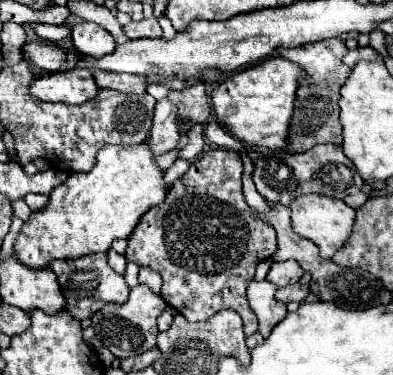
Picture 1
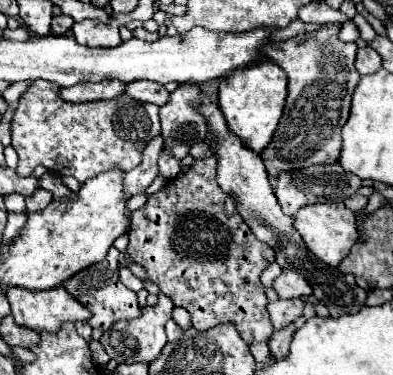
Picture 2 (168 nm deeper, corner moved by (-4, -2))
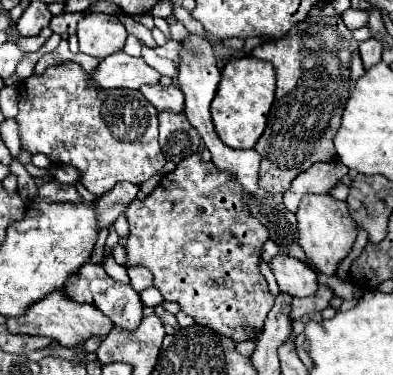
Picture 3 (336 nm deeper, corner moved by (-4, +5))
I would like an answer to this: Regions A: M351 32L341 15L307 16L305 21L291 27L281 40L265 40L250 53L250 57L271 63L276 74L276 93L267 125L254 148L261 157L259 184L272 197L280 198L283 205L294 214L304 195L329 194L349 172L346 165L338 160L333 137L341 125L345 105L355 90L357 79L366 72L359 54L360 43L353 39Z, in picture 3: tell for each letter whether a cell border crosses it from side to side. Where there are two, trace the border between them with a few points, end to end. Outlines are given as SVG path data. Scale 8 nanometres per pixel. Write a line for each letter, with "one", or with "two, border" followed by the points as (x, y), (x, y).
A: two, border (337, 160), (314, 162), (290, 183), (280, 197)

